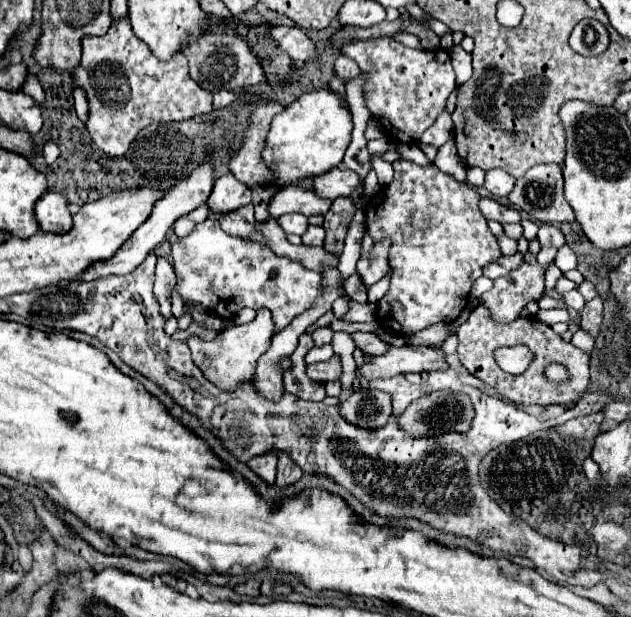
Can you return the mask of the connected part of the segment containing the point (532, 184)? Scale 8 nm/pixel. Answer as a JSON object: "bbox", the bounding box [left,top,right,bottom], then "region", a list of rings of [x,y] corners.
{"bbox":[508,165,576,225],"region":[[[536,165],[536,167],[532,167],[522,179],[516,181],[508,199],[518,209],[528,213],[532,219],[538,219],[538,221],[548,223],[548,225],[574,223],[576,221],[572,207],[564,199],[564,183],[562,183],[562,167],[560,165]]]}

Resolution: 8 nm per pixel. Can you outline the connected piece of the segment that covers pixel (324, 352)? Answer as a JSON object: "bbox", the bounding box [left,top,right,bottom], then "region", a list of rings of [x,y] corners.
{"bbox":[306,343,334,363],"region":[[[326,343],[326,345],[322,345],[322,347],[314,347],[314,349],[310,349],[310,351],[308,351],[308,355],[306,355],[306,363],[328,361],[332,355],[334,355],[332,343]]]}

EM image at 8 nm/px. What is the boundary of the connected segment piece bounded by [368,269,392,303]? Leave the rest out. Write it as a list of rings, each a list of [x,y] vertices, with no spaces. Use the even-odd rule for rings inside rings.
[[[388,269],[386,277],[384,277],[384,279],[380,279],[378,283],[374,283],[374,285],[368,289],[368,303],[376,303],[378,299],[382,299],[382,297],[384,297],[384,293],[388,291],[390,277],[392,277],[392,269]]]

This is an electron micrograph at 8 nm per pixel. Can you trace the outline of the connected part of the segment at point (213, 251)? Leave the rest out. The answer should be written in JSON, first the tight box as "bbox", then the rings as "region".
{"bbox":[172,217,324,331],"region":[[[214,217],[196,225],[194,231],[172,245],[172,265],[178,277],[178,293],[186,303],[204,307],[218,317],[230,319],[242,307],[268,307],[274,315],[276,331],[284,329],[296,315],[304,313],[320,291],[324,291],[316,271],[302,267],[298,261],[278,257],[270,249],[252,241],[242,241],[224,233]]]}

